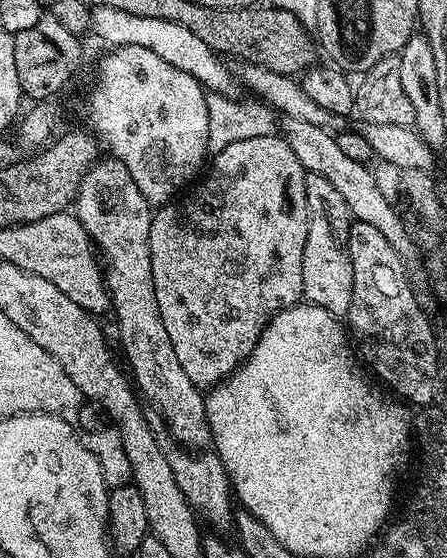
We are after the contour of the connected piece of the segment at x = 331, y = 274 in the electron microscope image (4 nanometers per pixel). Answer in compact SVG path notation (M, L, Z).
M306 173L305 190L307 191L307 243L303 247L303 297L310 305L318 305L341 319L348 314L353 298L353 272L349 254L349 228L353 225L353 212L347 207L343 195L323 175Z

